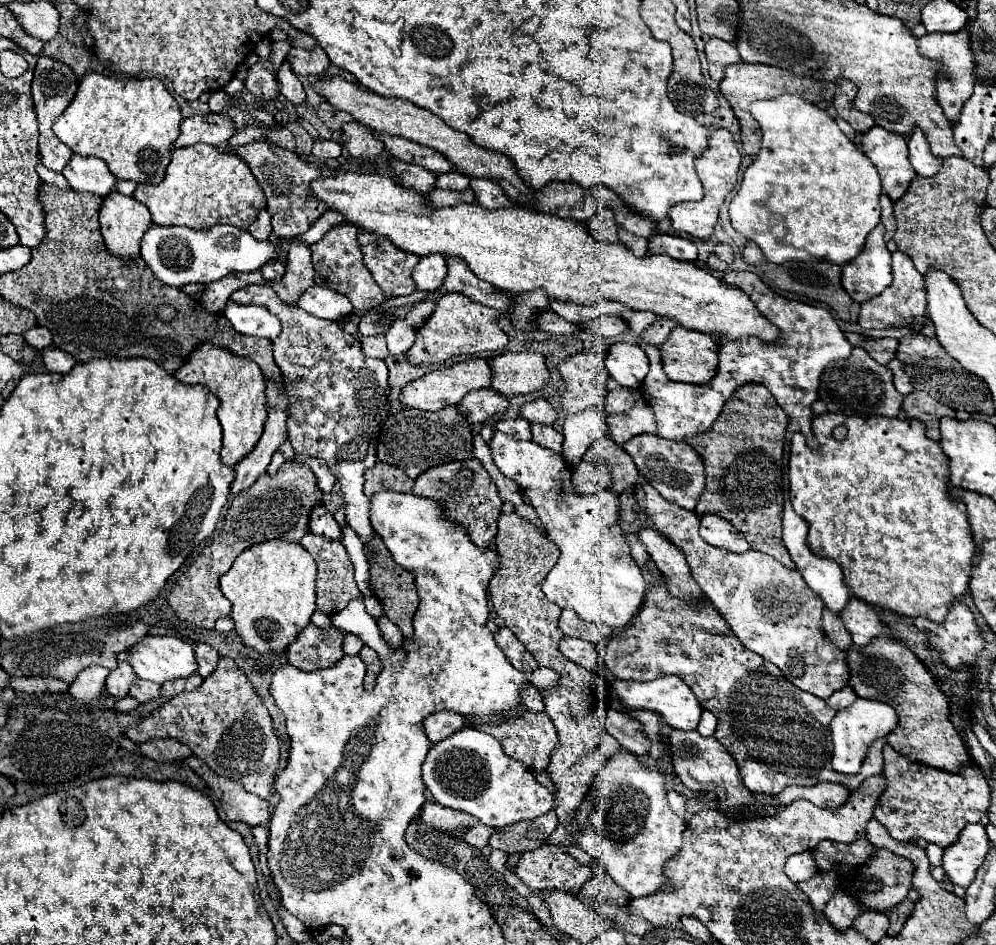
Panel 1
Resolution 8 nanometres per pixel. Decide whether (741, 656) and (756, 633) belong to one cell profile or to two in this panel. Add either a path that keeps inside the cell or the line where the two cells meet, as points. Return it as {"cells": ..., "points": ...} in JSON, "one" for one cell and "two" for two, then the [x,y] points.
{"cells":"two","points":[[721,615],[728,622],[738,640],[748,650],[759,654],[762,658],[772,662],[772,664],[776,664],[780,670]]}

